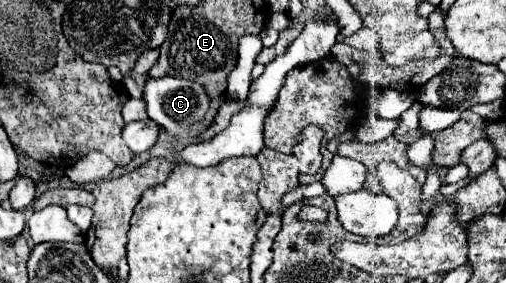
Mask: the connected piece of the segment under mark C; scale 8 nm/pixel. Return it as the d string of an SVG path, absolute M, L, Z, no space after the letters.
M177 77L147 79L143 87L143 101L147 105L147 115L153 121L157 121L163 129L167 129L171 135L187 135L193 129L193 125L203 121L209 109L209 97L205 95L203 85Z

